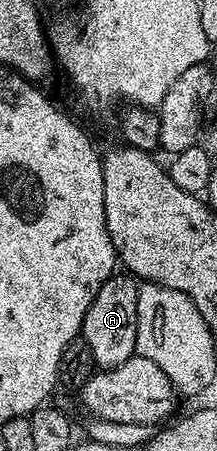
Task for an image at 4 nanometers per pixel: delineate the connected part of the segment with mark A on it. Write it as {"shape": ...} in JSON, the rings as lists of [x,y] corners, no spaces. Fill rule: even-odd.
{"shape":[[[115,274],[106,279],[104,286],[92,298],[84,322],[80,339],[92,350],[92,358],[99,369],[109,370],[128,362],[138,350],[138,290],[140,284],[129,274]],[[122,275],[122,276],[121,276]]]}

